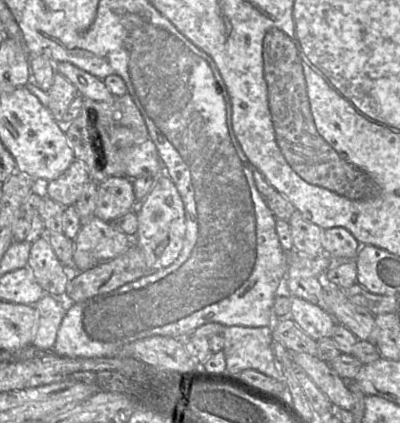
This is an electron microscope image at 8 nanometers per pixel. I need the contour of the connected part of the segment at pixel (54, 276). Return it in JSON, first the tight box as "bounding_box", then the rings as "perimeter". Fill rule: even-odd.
{"bounding_box":[27,233,72,296],"perimeter":[[[45,233],[31,243],[27,267],[31,269],[45,294],[65,296],[72,275],[56,256]]]}

